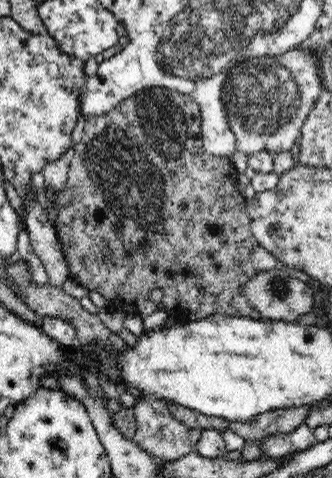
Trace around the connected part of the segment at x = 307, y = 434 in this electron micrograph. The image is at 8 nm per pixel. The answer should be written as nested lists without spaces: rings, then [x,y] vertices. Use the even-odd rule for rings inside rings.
[[[305,423],[293,432],[266,436],[260,440],[262,453],[268,458],[280,458],[314,445],[314,430]]]

